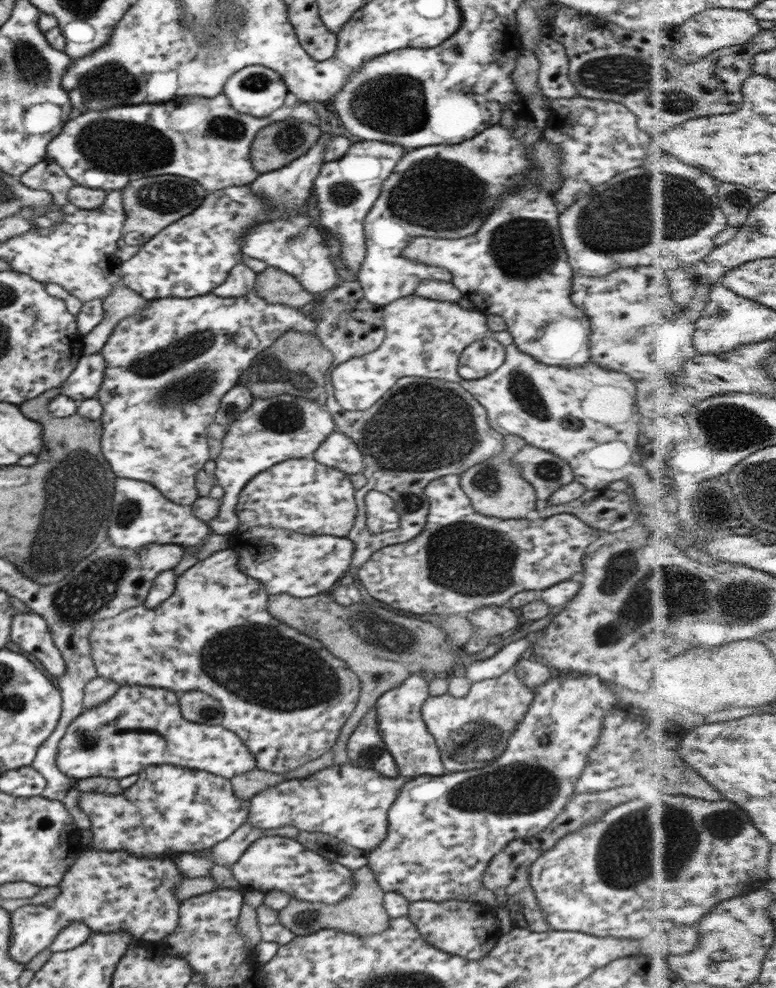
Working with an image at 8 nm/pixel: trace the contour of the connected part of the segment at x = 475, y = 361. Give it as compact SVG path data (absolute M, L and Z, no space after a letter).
M491 337L471 341L459 353L456 371L465 380L481 378L503 362L503 354L503 346Z

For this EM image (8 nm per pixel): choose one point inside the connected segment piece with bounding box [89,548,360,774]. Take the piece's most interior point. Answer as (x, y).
(285, 697)

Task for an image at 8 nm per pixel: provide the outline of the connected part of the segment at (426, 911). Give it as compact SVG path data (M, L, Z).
M416 900L408 904L406 917L415 925L420 937L441 952L460 956L467 960L479 960L494 947L501 936L496 926L492 906L471 903L467 900Z

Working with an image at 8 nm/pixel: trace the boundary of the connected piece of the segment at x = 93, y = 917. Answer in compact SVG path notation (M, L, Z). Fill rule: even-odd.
M83 850L59 882L59 894L44 904L24 905L10 912L10 943L8 955L11 960L29 965L38 952L48 948L58 932L72 922L83 922L92 933L128 932L133 940L159 941L171 934L177 926L180 902L174 892L181 878L177 865L169 856L136 857L127 851Z

